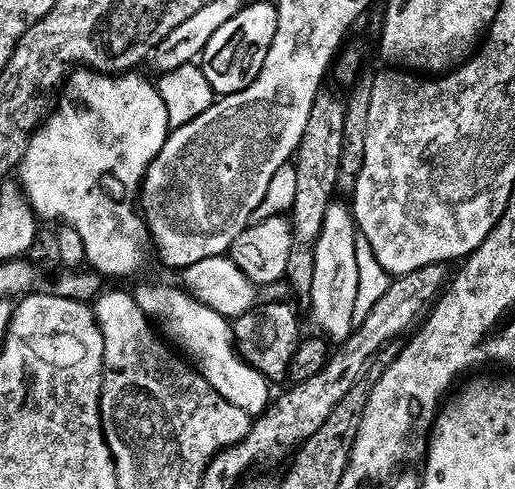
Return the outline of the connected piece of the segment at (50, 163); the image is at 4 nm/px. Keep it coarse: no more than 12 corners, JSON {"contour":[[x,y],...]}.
{"contour":[[138,73],[69,76],[20,166],[107,280],[152,259],[136,208],[171,134]]}

